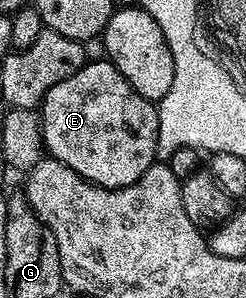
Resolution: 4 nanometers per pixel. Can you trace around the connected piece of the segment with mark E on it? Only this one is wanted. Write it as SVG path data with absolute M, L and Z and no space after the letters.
M109 60L87 61L85 66L72 72L68 80L52 84L42 98L40 117L45 153L100 188L128 188L136 184L136 180L140 180L150 166L155 165L154 154L159 153L157 105L140 96L140 92L136 92L136 88L132 88L132 84L120 76Z

